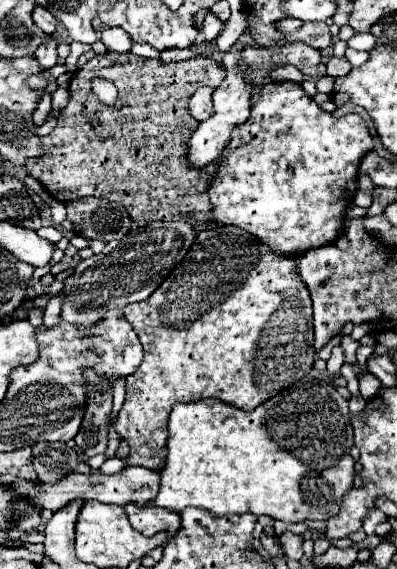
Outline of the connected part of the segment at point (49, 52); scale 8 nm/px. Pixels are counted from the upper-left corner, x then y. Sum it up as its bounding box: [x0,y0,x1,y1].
[35,41,57,69]

